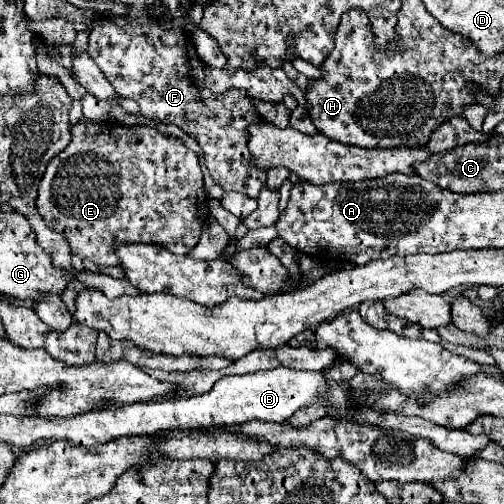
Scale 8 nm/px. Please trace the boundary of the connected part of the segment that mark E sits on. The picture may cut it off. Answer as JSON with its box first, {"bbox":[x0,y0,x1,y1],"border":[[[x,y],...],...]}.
{"bbox":[36,118,208,266],"border":[[[80,118],[74,126],[72,126],[72,140],[66,146],[66,150],[62,150],[58,156],[54,156],[54,160],[50,160],[40,186],[38,186],[38,200],[36,200],[36,208],[40,212],[40,216],[46,220],[46,226],[60,232],[70,246],[72,254],[78,254],[80,258],[88,258],[98,266],[116,266],[118,260],[112,254],[112,244],[116,242],[154,242],[154,244],[162,244],[166,248],[170,248],[170,252],[174,254],[188,254],[200,240],[200,230],[204,226],[204,222],[208,220],[208,208],[206,208],[206,192],[204,192],[204,182],[202,182],[202,172],[200,172],[200,164],[198,164],[198,156],[184,146],[184,142],[176,136],[164,134],[154,126],[148,124],[136,124],[136,126],[122,126],[122,124],[110,124],[110,122],[94,122],[88,118]]]}

